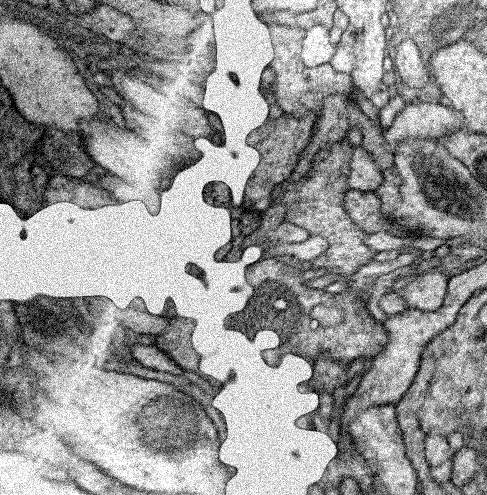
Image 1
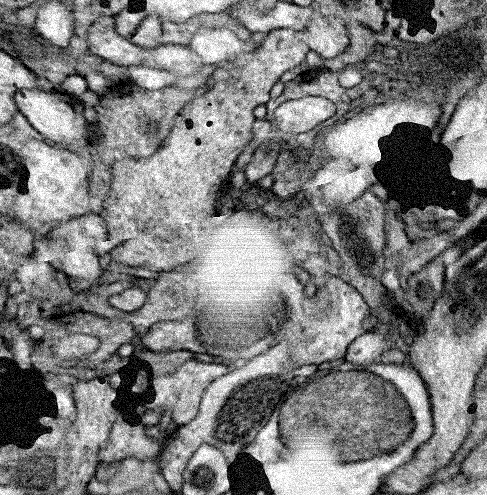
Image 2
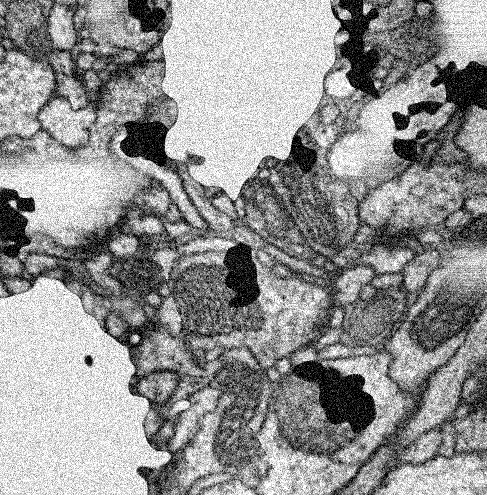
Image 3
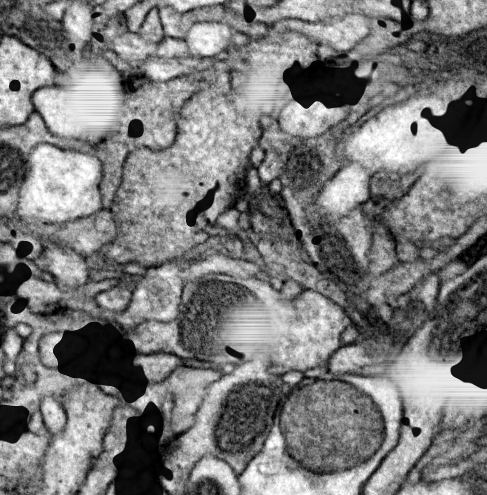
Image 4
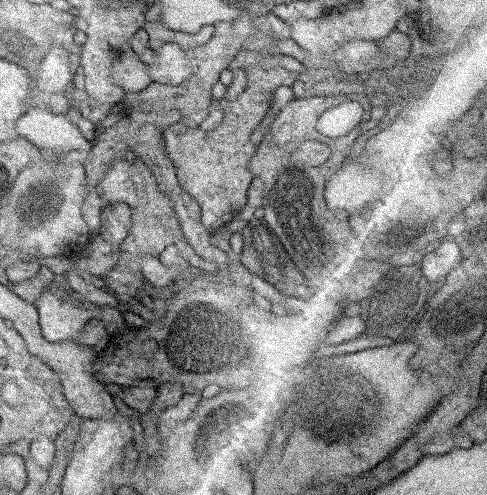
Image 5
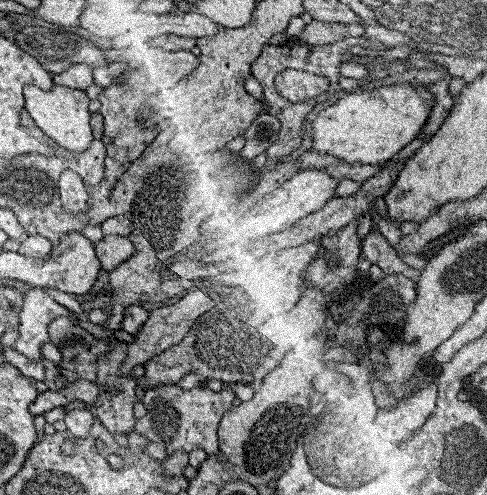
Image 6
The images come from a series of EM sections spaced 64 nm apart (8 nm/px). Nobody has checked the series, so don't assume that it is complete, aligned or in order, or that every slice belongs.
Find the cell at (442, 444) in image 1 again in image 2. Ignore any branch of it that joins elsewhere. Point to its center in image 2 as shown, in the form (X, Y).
(62, 399)

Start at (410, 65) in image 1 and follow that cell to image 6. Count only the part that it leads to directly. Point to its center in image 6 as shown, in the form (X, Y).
(62, 7)

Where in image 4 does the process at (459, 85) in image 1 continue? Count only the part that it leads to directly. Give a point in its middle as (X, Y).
(4, 81)

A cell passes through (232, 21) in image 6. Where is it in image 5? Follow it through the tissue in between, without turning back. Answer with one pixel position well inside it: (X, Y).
(173, 66)

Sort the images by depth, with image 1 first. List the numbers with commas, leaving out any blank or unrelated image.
1, 5, 3, 4, 2, 6

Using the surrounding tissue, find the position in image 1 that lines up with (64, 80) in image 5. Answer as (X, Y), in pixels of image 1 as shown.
(399, 64)

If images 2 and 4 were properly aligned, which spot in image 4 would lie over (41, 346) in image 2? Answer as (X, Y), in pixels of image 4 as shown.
(30, 344)

